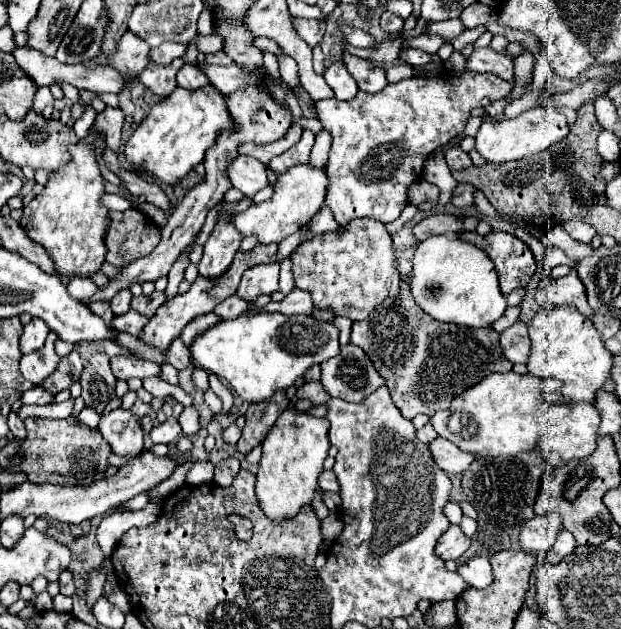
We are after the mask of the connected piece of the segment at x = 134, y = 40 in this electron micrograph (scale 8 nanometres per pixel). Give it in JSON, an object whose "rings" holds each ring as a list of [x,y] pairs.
{"rings":[[[127,32],[119,42],[117,54],[113,54],[111,58],[103,58],[103,56],[99,58],[97,56],[95,60],[101,66],[117,68],[121,74],[125,74],[125,76],[129,76],[129,80],[133,80],[133,78],[137,78],[141,74],[141,70],[145,66],[149,66],[149,62],[151,62],[149,50],[151,48],[147,46],[147,42],[143,42],[137,34]]]}

